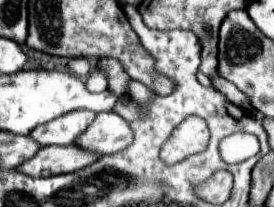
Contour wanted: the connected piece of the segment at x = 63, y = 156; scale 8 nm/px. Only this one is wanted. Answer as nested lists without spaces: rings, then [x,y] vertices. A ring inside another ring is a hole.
[[[46,146],[40,148],[38,154],[34,154],[34,158],[30,158],[30,162],[26,162],[26,166],[20,166],[18,170],[30,176],[54,176],[80,170],[94,160],[98,160],[94,152],[76,146]]]

